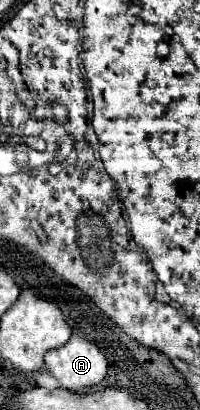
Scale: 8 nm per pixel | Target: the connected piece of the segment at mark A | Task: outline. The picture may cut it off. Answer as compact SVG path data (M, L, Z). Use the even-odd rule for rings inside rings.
M73 332L65 346L45 354L45 366L63 388L81 392L103 382L109 362L97 344Z

